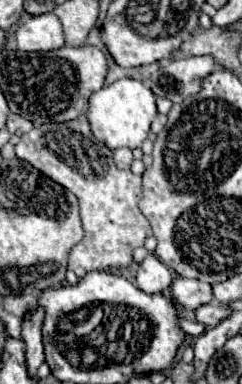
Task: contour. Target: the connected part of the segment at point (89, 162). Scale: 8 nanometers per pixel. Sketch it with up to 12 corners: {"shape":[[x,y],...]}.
{"shape":[[86,117],[20,137],[16,157],[78,197],[78,277],[128,267],[152,235],[142,177]]}

